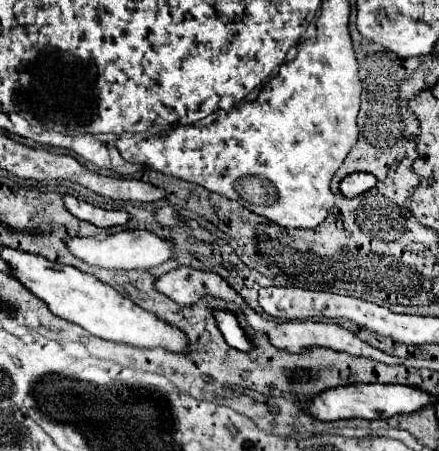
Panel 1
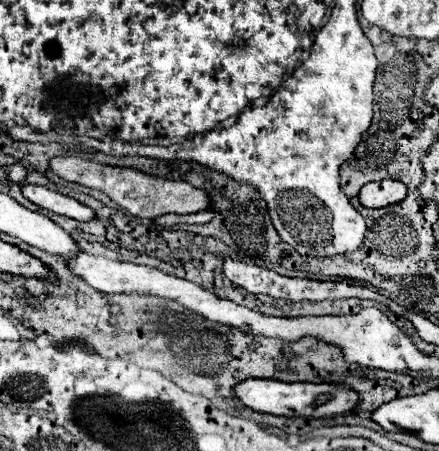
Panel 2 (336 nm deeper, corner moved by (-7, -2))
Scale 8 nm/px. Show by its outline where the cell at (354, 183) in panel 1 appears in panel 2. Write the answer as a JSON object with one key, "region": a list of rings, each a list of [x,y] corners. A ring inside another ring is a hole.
{"region":[[[380,180],[366,184],[360,190],[360,204],[366,208],[384,208],[406,198],[406,186],[396,180]]]}

